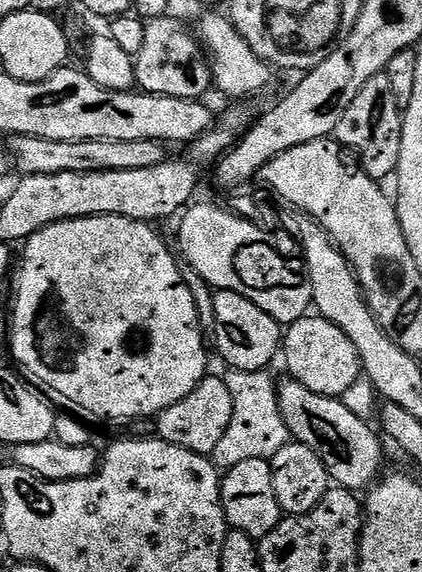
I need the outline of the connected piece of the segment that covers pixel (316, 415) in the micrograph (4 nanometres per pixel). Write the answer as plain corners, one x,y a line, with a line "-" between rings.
292,378
280,381
277,397
283,414
283,422
287,426
290,437
296,443
305,444
319,454
334,485
360,493
361,488
368,489
378,483
382,475
383,446
381,442
383,443
383,440
377,432
378,437
373,433
374,425
370,421
351,414
351,410
347,410
344,399
315,394
307,390
307,386
303,386

